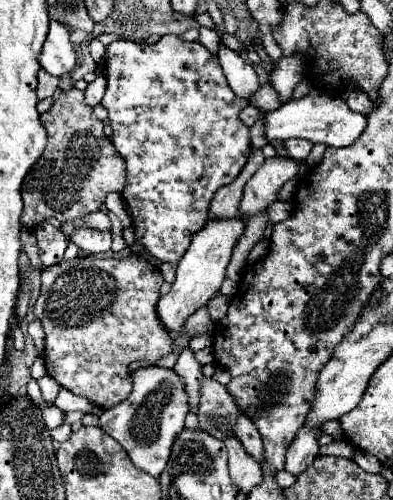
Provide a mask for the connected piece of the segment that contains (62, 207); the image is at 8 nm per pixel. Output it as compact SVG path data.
M77 88L65 90L55 98L55 104L51 106L49 112L41 114L41 122L47 128L47 146L41 156L41 160L35 162L35 166L29 170L29 174L23 180L23 214L21 214L21 224L25 228L37 228L43 220L47 218L57 218L59 222L69 222L75 220L87 212L101 210L105 194L107 192L121 192L127 182L127 168L125 160L119 156L115 146L111 144L109 138L103 136L103 122L95 118L91 106L85 104L83 92Z

